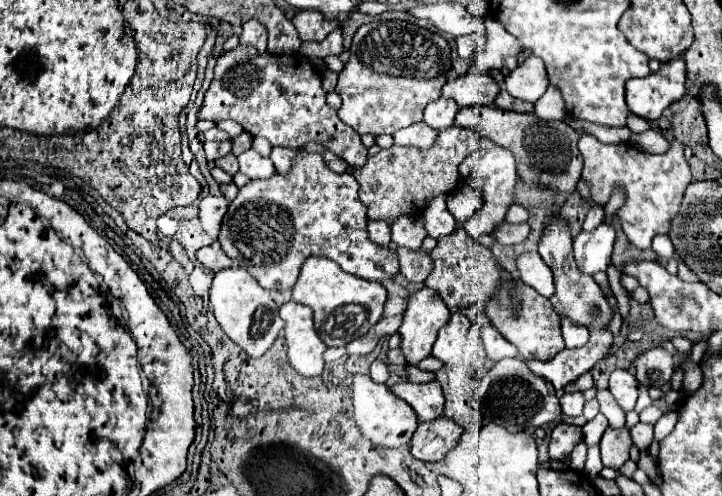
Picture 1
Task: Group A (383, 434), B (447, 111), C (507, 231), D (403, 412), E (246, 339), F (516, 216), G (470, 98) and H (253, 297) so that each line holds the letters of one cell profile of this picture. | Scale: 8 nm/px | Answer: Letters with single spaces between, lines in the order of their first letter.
A D
B
C
E H
F
G

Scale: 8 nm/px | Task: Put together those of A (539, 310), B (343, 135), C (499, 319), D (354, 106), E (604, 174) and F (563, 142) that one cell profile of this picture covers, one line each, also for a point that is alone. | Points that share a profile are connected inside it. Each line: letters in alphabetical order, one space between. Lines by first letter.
A C
B
D
E
F

